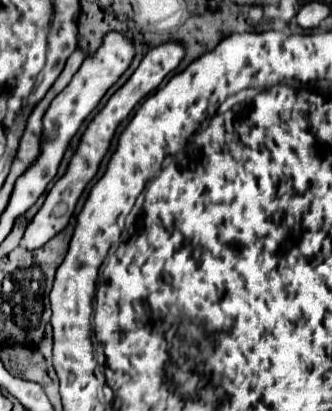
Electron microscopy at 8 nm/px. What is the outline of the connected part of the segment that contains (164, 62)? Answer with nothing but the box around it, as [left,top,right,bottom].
[21,44,183,250]

